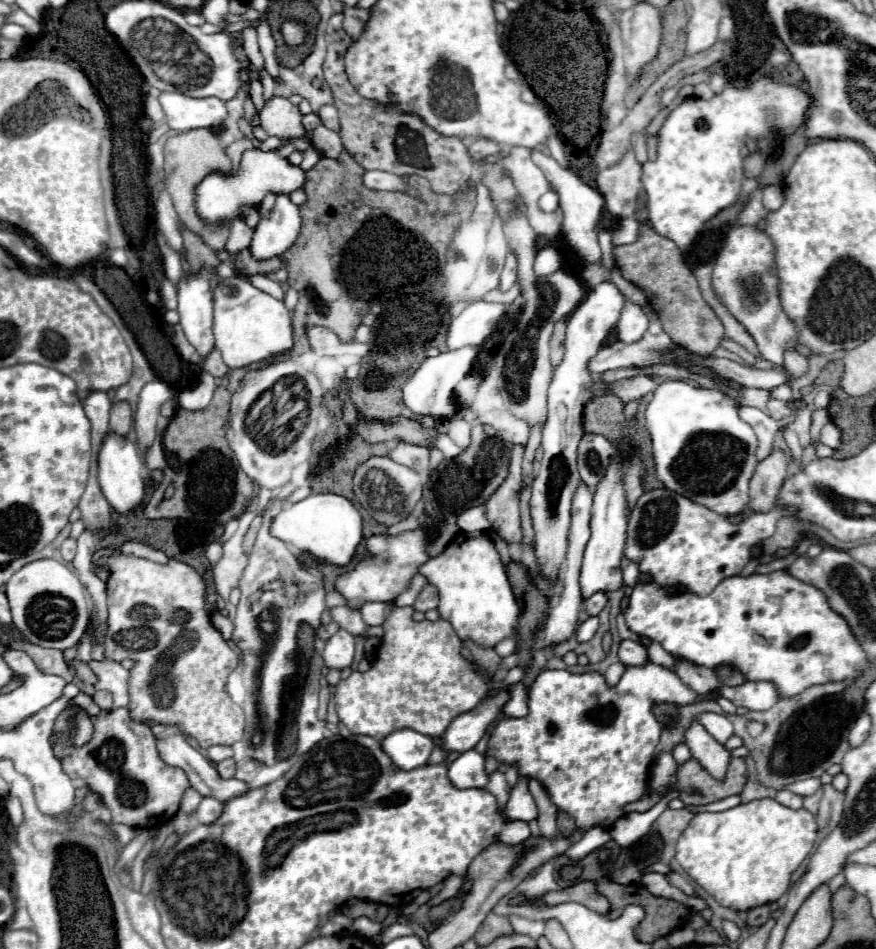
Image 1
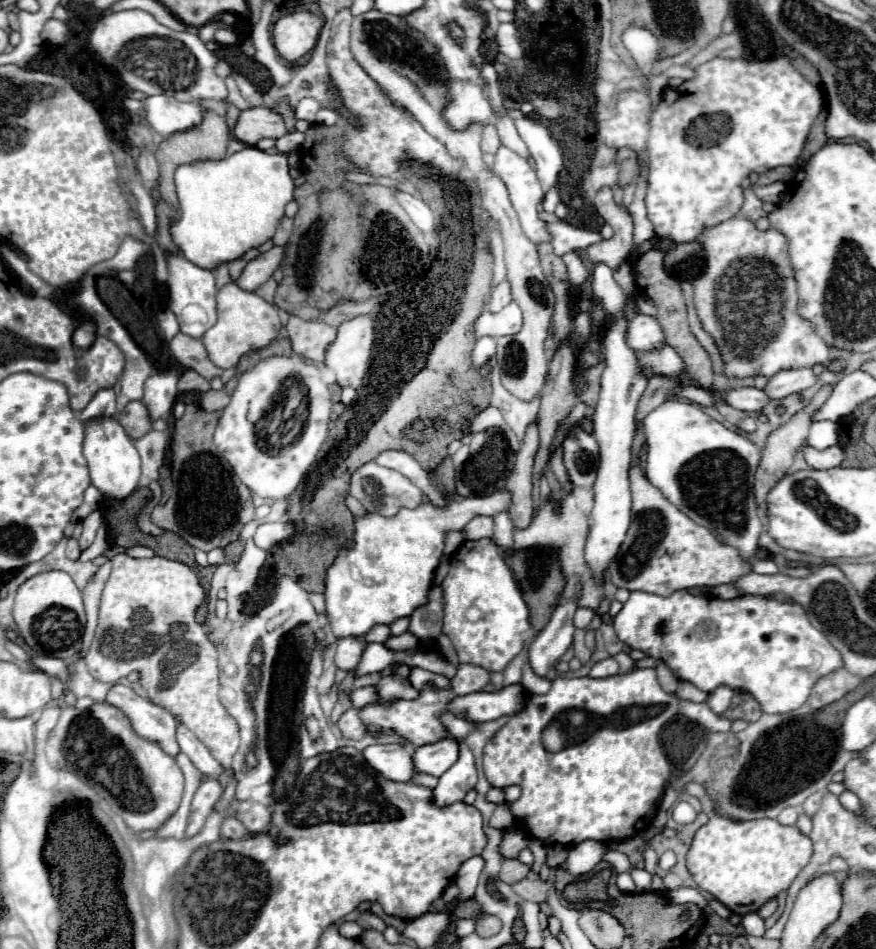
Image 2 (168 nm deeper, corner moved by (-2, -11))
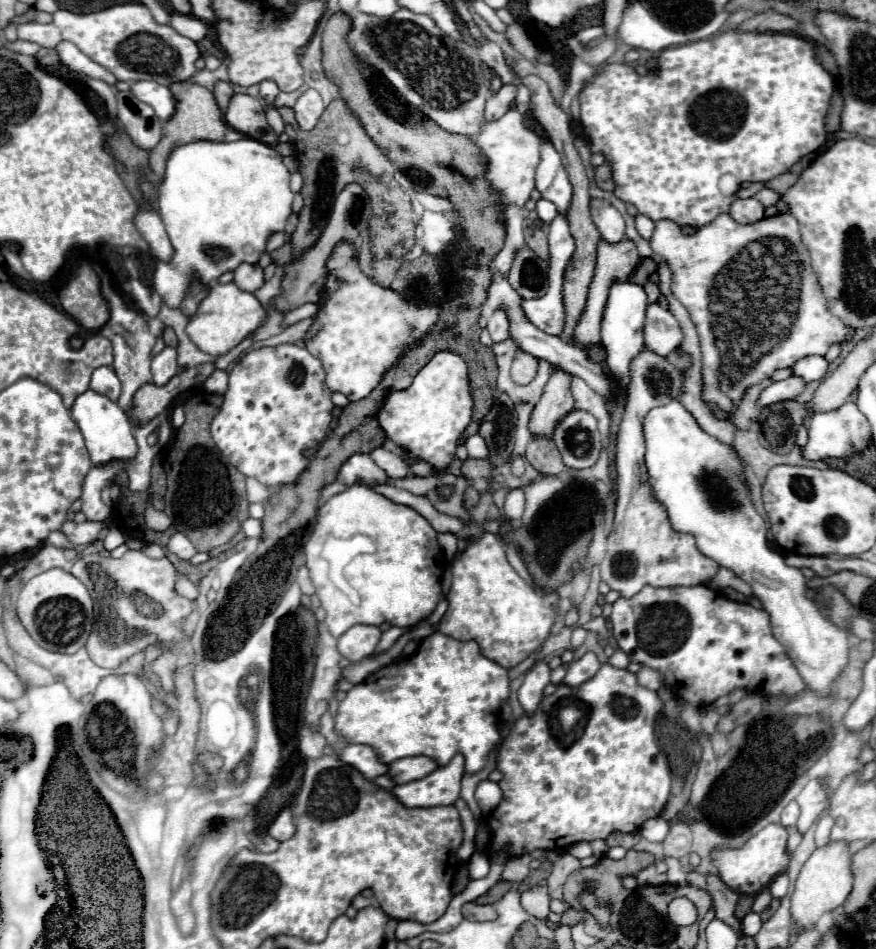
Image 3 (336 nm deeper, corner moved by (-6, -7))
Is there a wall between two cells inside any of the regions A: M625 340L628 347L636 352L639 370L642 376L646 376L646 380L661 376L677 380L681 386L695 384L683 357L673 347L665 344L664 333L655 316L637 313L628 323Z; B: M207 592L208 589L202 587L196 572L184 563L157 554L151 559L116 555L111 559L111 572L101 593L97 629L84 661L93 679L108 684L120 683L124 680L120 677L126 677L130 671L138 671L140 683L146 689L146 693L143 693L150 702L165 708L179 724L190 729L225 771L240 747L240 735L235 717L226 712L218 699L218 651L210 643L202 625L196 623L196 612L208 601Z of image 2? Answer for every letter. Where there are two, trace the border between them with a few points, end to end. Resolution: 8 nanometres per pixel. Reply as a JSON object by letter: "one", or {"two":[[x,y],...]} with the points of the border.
{"A":{"two":[[664,344],[661,343],[651,349],[636,352]]},"B":"one"}

